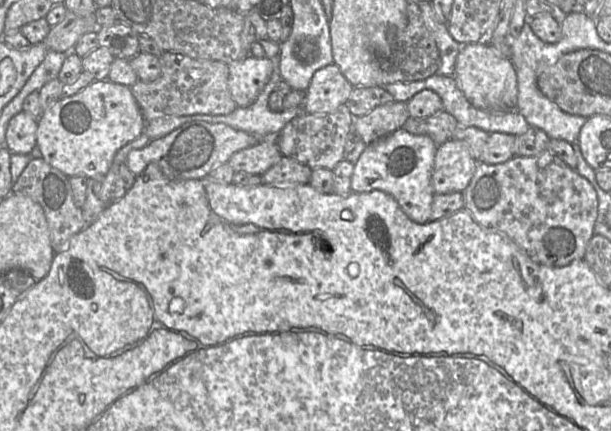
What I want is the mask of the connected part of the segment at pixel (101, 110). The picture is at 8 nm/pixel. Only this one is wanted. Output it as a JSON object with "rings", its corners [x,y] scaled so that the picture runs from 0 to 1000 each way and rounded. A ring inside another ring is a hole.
{"rings":[[[155,186],[133,213],[100,227],[61,274],[59,343],[51,364],[67,364],[110,411],[154,413],[172,406],[193,348],[236,309],[241,288],[213,202],[178,186]]]}

